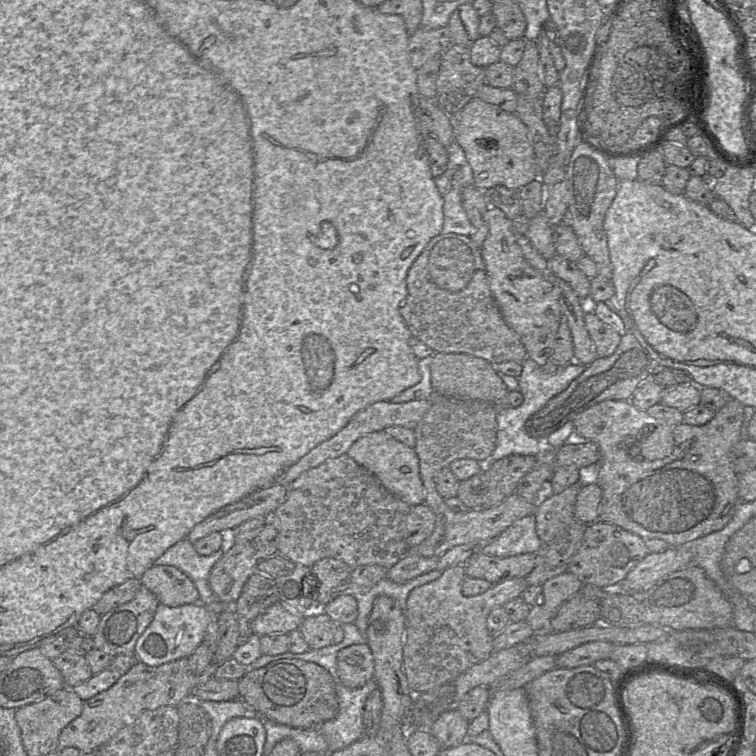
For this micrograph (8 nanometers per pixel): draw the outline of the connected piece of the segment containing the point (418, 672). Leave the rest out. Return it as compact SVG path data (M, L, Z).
M463 565L451 566L443 570L436 580L409 593L405 607L403 669L415 695L452 682L471 666L487 659L494 651L494 637L486 626L489 612L520 597L529 586L526 577L513 577L494 584L481 594L465 596L462 592L465 577Z

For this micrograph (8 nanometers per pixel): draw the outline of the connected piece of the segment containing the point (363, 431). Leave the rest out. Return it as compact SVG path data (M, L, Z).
M414 400L403 403L391 401L378 401L356 413L349 422L334 436L318 444L295 464L287 468L278 481L285 486L294 482L301 474L315 468L328 460L346 454L351 445L359 438L376 431L384 430L390 426L403 426L414 429L430 408L430 400Z

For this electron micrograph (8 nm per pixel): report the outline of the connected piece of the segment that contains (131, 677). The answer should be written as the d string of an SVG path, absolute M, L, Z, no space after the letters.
M188 657L159 666L137 662L109 689L84 701L81 714L60 733L58 750L67 747L78 748L81 752L100 749L142 712L162 706L177 707L181 702L192 697L193 688L213 678L218 666L213 662L202 674L195 674L190 669Z

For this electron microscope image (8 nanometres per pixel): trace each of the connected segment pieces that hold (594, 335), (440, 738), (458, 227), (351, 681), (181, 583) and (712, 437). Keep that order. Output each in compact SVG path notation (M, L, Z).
M591 308L586 310L584 321L598 357L608 357L617 349L621 335L602 322Z
M458 709L442 713L429 726L429 731L443 748L450 748L463 743L468 737L469 721Z
M454 141L446 149L447 168L442 175L434 179L443 198L442 233L471 236L474 233L474 227L463 208L462 191L474 183L472 169L457 142Z
M367 643L351 645L337 654L337 672L343 685L360 688L374 678L374 659Z
M153 565L139 579L141 585L150 590L159 603L169 607L199 603L199 592L193 581L180 569L171 565Z
M729 399L726 405L716 412L714 418L705 425L695 426L685 424L684 422L677 424L673 429L674 449L669 456L655 461L641 461L643 458L640 449L642 441L648 437L656 427L663 426L665 424L663 421L650 416L646 411L637 409L630 401L621 400L605 400L577 415L573 420L576 440L594 442L597 444L600 451L600 459L597 462L597 465L598 484L602 489L602 497L599 506L598 520L616 525L624 530L640 536L642 539L656 538L664 540L670 547L689 546L695 540L723 529L733 518L740 502L739 474L735 471L735 467L733 465L733 450L737 443L743 438L743 420L744 406L735 399Z

